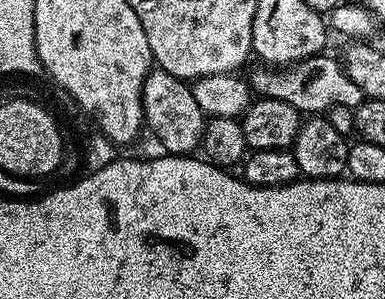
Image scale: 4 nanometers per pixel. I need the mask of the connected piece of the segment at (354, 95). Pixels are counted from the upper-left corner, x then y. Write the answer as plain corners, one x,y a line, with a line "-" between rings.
321,52
283,68
260,68
264,70
256,70
250,77
251,89
261,98
286,100
286,104
294,104
294,108
298,108
304,116
323,115
334,104
342,104
355,111
365,101
362,88
350,80
339,61
336,63
326,55
327,53

